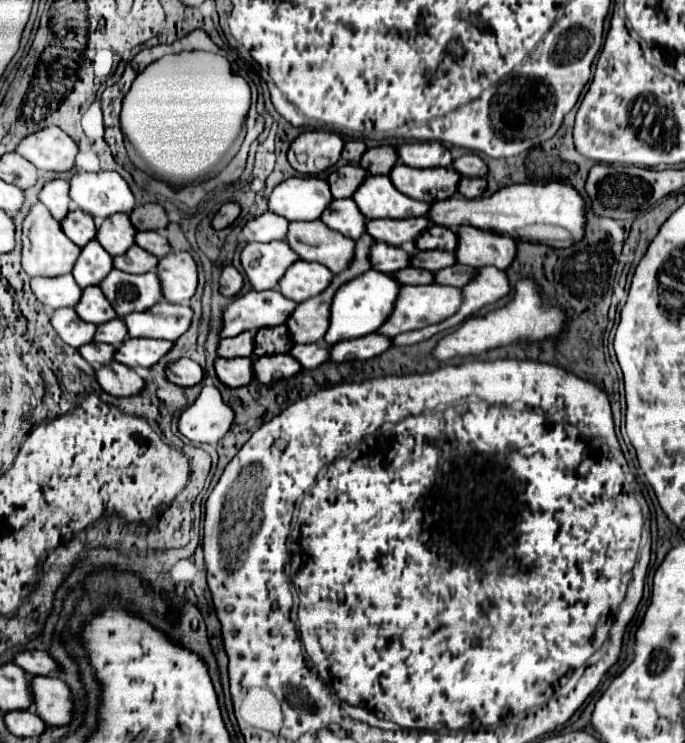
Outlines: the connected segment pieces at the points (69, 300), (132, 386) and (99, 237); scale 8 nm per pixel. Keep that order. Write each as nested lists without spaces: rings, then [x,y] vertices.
[[[70,273],[64,277],[32,277],[30,289],[36,295],[36,299],[50,309],[72,307],[78,303],[82,293],[82,289]]]
[[[116,361],[112,365],[102,365],[94,369],[94,377],[106,393],[116,397],[136,395],[144,387],[144,379],[134,369]]]
[[[116,213],[106,217],[96,231],[96,241],[110,253],[122,255],[134,243],[136,229],[132,227],[130,219],[124,213]]]

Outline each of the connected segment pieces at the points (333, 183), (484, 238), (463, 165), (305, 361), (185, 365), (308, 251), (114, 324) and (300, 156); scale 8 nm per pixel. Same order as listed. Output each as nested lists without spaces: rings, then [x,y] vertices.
[[[346,165],[340,167],[338,171],[332,171],[328,175],[328,185],[330,185],[330,193],[334,199],[346,199],[352,197],[352,193],[358,189],[358,185],[362,183],[366,171],[354,165]]]
[[[462,225],[458,231],[458,245],[456,245],[456,261],[468,267],[484,267],[484,265],[492,265],[498,269],[506,269],[516,253],[516,245],[512,237],[502,237],[500,233],[492,233],[492,229],[476,229],[472,225]]]
[[[462,155],[460,159],[454,159],[452,169],[456,169],[462,177],[484,177],[488,171],[478,155]]]
[[[294,345],[290,349],[290,357],[296,357],[300,361],[302,369],[312,369],[318,367],[320,363],[328,361],[328,349],[320,349],[318,345]]]
[[[176,359],[164,367],[164,375],[170,383],[182,385],[182,387],[192,387],[202,381],[202,369],[196,361],[192,359]]]
[[[292,221],[286,233],[288,245],[302,261],[314,261],[340,273],[352,259],[354,241],[328,229],[322,221]]]
[[[116,317],[116,319],[112,319],[112,321],[104,323],[104,325],[98,325],[94,341],[96,343],[110,343],[110,345],[118,347],[126,337],[128,337],[126,325]]]
[[[304,131],[288,149],[288,163],[302,175],[316,175],[340,159],[344,141],[330,131]]]

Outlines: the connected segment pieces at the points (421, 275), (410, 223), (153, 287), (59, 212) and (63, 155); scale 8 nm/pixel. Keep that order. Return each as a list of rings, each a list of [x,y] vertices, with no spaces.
[[[408,267],[408,269],[400,269],[396,273],[392,273],[392,277],[402,283],[402,285],[424,285],[424,283],[432,283],[432,273],[424,271],[424,269],[416,269],[416,267]]]
[[[412,217],[412,219],[372,219],[366,225],[366,233],[376,241],[384,241],[388,245],[408,245],[416,241],[420,231],[428,227],[428,217]]]
[[[112,269],[112,273],[108,273],[104,281],[100,281],[100,289],[112,303],[118,317],[124,317],[132,311],[146,311],[154,303],[164,299],[160,291],[160,279],[154,271],[132,275]]]
[[[52,179],[44,183],[44,187],[38,193],[38,199],[48,207],[54,219],[62,219],[68,209],[70,209],[70,199],[68,199],[68,181],[64,179]]]
[[[44,127],[26,135],[16,145],[16,153],[32,161],[42,171],[68,171],[78,153],[76,143],[60,127]]]

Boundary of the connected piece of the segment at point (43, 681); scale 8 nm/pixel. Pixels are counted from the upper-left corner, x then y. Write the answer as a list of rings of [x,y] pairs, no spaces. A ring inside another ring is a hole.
[[[54,673],[30,677],[32,711],[36,711],[48,725],[66,725],[72,717],[72,695],[66,683]]]

